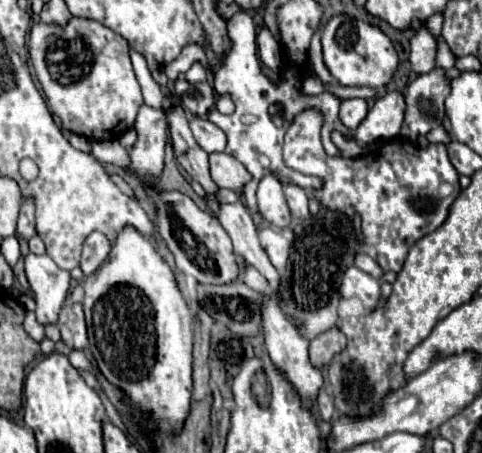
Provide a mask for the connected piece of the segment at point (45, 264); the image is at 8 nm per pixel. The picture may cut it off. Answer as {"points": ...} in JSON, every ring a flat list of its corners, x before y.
{"points":[[30,252,24,256,24,266,34,292,38,322,44,326,54,324,70,288,70,272,56,266,48,254,36,256]]}

